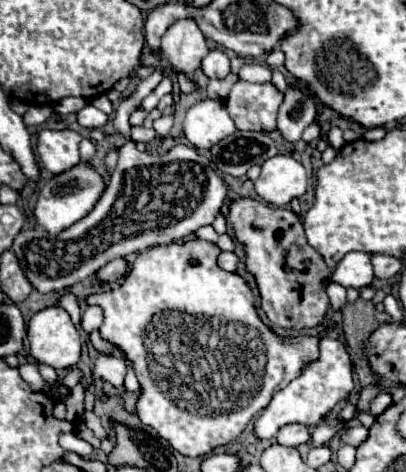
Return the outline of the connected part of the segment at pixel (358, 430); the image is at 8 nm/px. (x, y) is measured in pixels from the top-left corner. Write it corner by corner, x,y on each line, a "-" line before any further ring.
353,426
353,428
345,428
341,432
341,442
343,444
351,444
351,446
359,446
361,442
365,442
367,430
363,426

